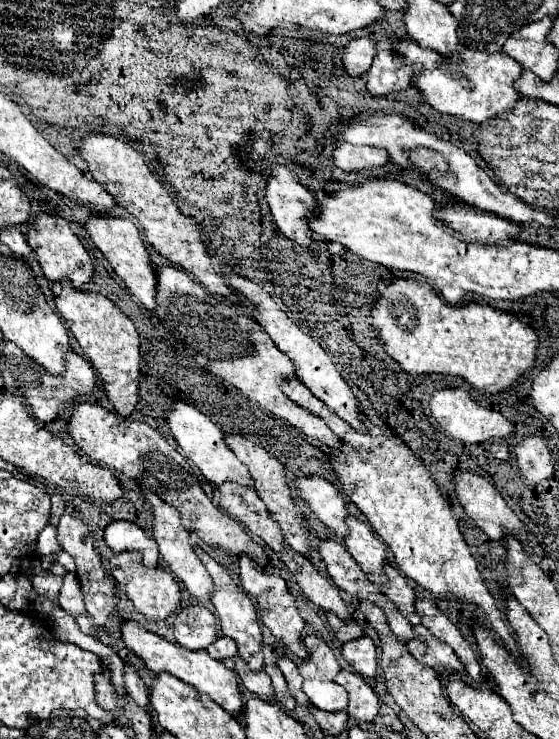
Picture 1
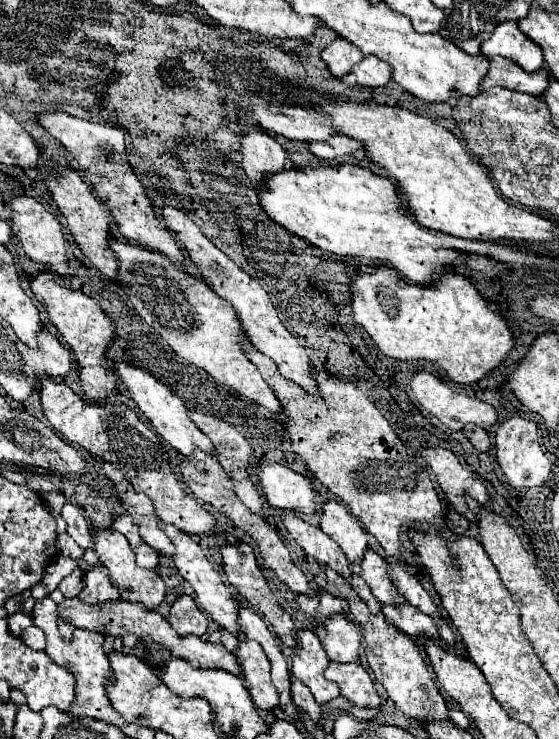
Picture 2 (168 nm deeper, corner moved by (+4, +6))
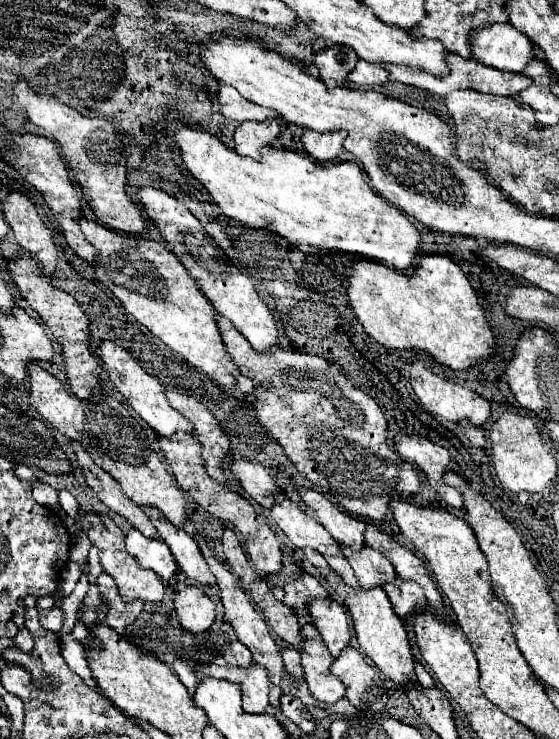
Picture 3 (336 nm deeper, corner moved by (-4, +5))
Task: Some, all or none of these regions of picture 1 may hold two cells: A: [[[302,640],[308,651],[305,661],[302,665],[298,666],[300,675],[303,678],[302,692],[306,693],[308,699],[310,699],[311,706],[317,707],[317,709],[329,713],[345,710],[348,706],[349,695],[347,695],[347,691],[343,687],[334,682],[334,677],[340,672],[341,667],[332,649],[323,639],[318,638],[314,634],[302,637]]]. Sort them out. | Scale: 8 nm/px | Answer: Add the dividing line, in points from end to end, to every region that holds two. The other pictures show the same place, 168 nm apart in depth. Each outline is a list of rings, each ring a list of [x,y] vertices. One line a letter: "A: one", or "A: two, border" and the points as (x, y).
A: one

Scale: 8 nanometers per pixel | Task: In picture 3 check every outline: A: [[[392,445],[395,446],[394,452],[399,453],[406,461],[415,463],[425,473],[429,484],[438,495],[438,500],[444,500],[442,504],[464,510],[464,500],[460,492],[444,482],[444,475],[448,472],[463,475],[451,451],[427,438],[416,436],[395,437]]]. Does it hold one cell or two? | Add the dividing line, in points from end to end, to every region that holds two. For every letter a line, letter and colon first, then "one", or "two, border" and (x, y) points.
A: one

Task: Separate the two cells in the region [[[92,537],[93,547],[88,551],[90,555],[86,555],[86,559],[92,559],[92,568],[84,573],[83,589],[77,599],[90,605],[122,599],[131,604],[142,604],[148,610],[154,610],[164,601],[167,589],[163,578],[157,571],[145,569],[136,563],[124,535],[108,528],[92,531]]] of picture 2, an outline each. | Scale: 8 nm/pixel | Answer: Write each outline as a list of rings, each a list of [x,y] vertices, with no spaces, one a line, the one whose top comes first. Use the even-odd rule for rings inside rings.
[[[97,529],[92,531],[93,547],[90,548],[90,555],[86,559],[92,559],[90,563],[93,566],[102,564],[110,575],[113,585],[118,588],[120,599],[131,604],[142,604],[145,609],[154,610],[164,601],[167,589],[163,578],[157,571],[140,567],[130,548],[130,544],[124,535],[108,529]]]
[[[99,564],[84,573],[83,589],[77,599],[80,599],[82,603],[96,605],[118,601],[120,593],[113,585],[107,570],[102,564]]]

